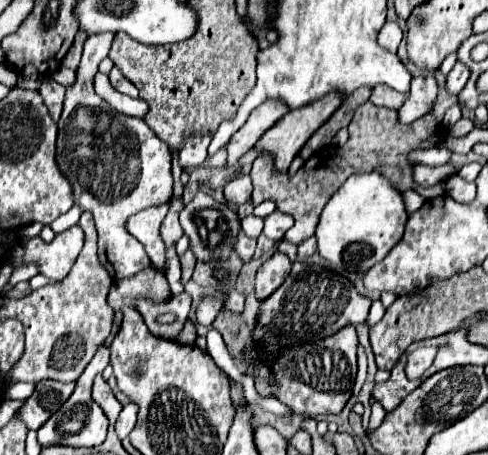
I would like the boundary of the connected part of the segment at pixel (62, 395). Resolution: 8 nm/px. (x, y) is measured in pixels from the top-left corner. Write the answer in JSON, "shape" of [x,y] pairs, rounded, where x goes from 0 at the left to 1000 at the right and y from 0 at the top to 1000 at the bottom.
{"shape":[[[111,833],[74,837],[70,864],[33,903],[37,921],[45,921],[57,943],[74,947],[148,868],[152,851],[156,851],[156,837],[152,842],[115,842]]]}

